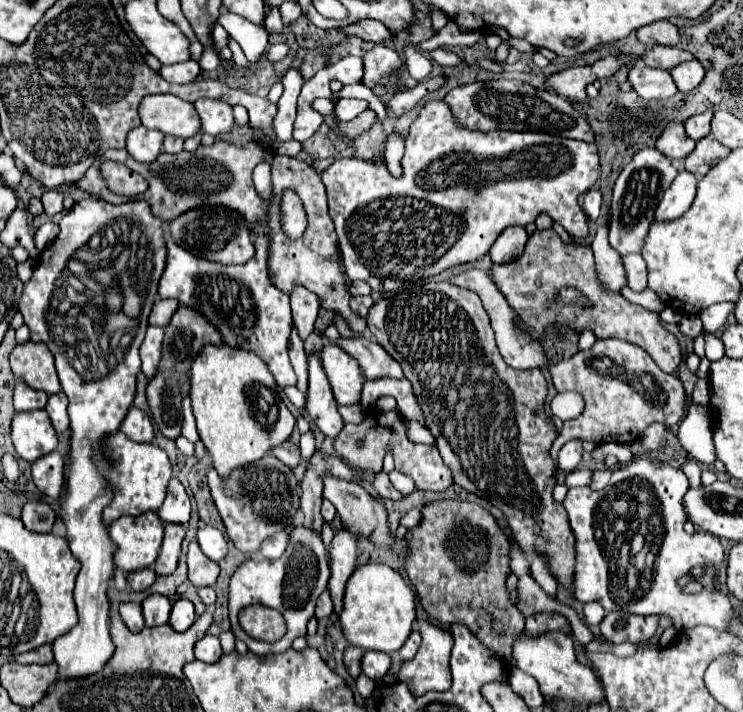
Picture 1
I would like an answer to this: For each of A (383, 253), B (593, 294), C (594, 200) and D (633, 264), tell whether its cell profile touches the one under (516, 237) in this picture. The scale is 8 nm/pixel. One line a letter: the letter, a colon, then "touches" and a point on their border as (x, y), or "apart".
A: touches (502, 231)
B: touches (515, 258)
C: apart
D: apart

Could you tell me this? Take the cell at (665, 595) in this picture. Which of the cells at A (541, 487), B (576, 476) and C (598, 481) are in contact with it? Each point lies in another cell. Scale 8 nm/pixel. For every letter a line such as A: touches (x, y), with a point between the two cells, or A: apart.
A: touches (575, 544)
B: touches (578, 486)
C: touches (608, 479)

